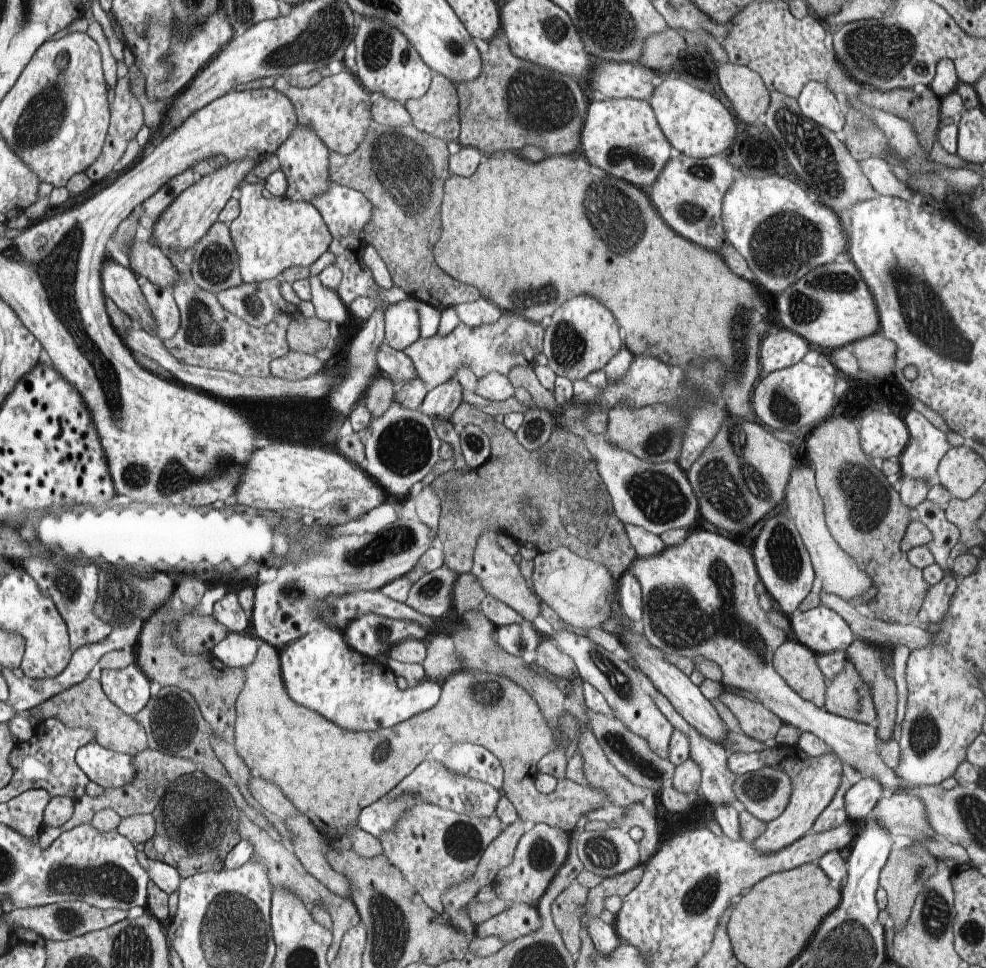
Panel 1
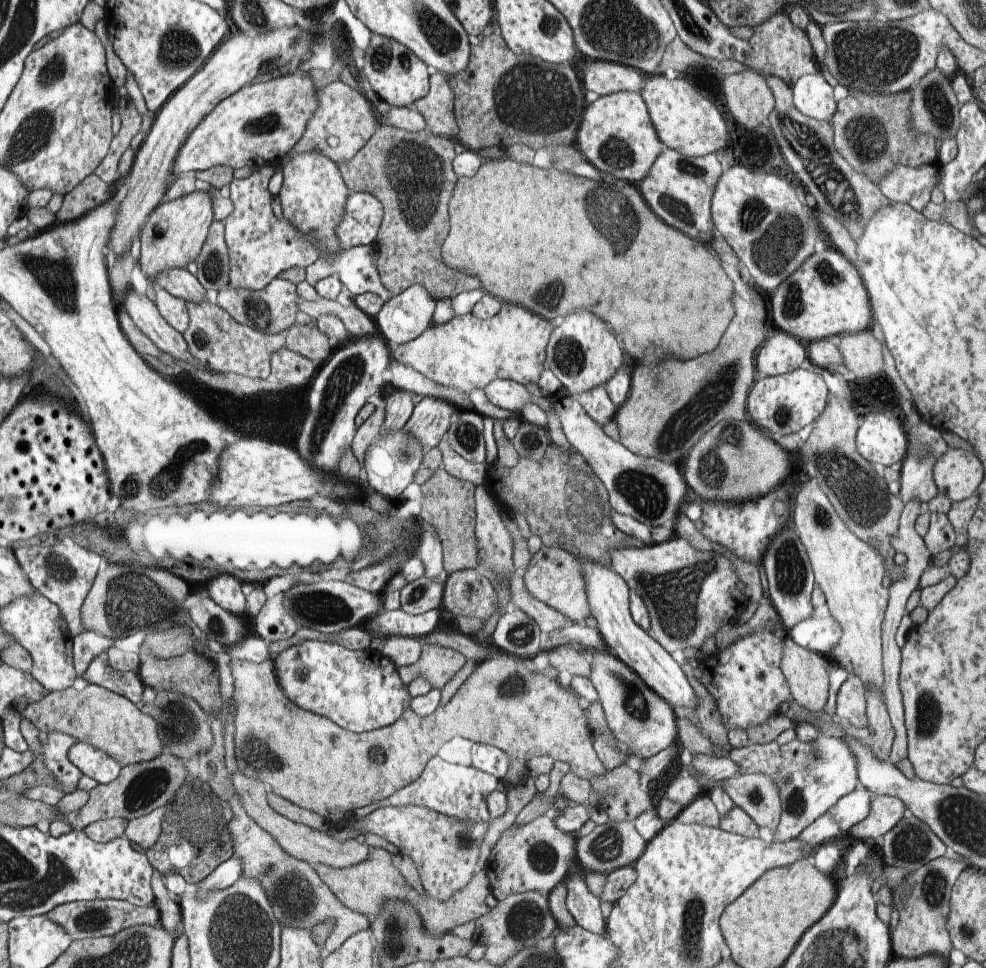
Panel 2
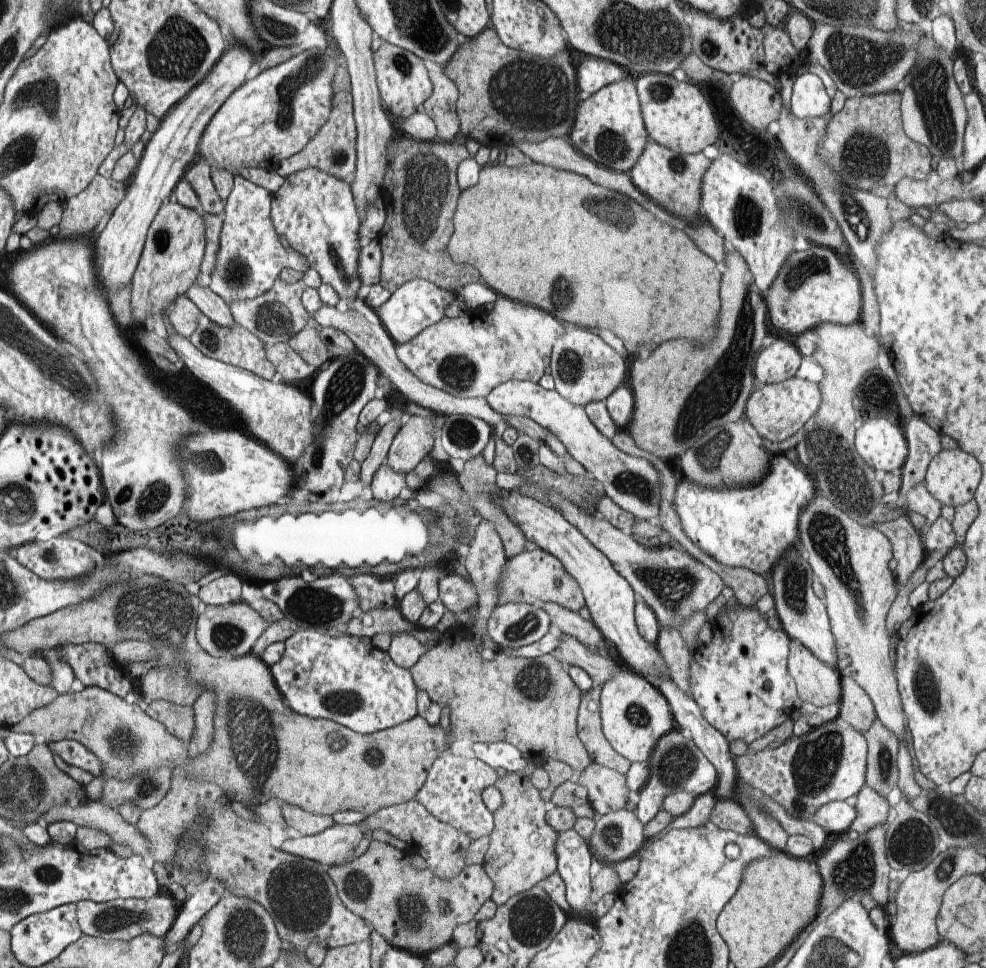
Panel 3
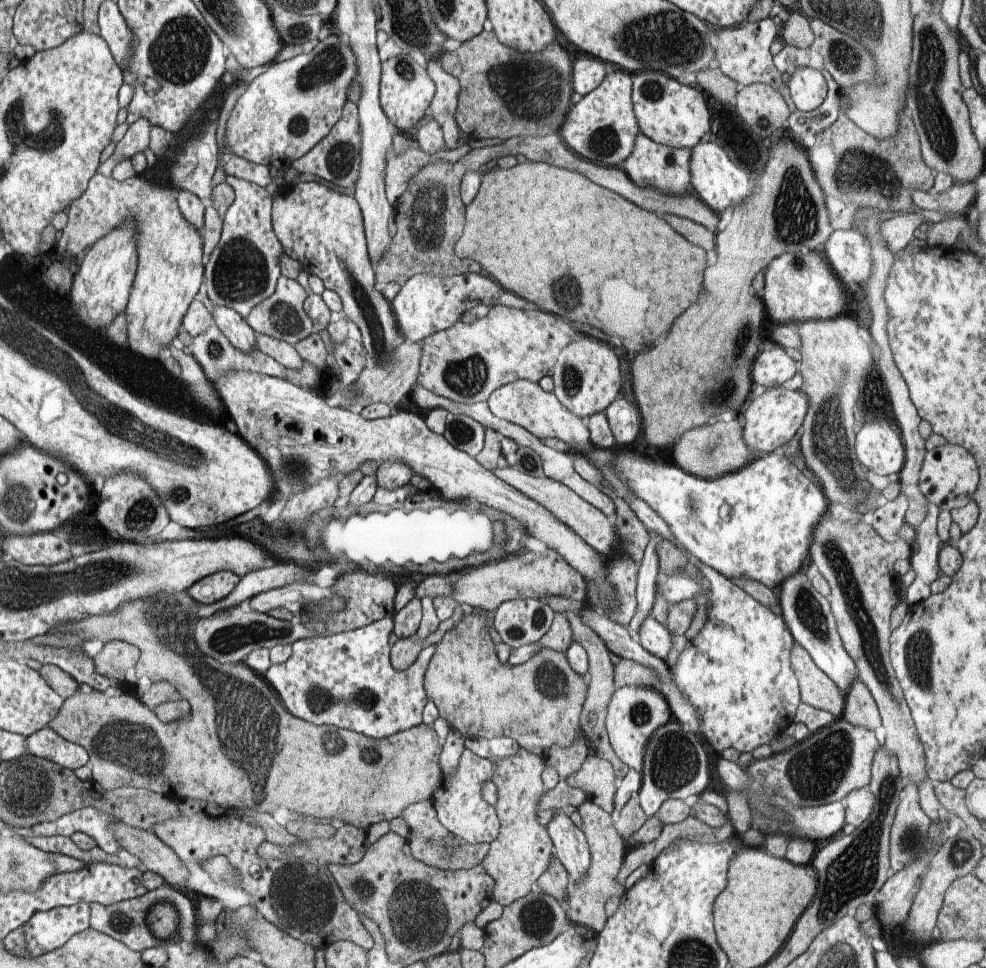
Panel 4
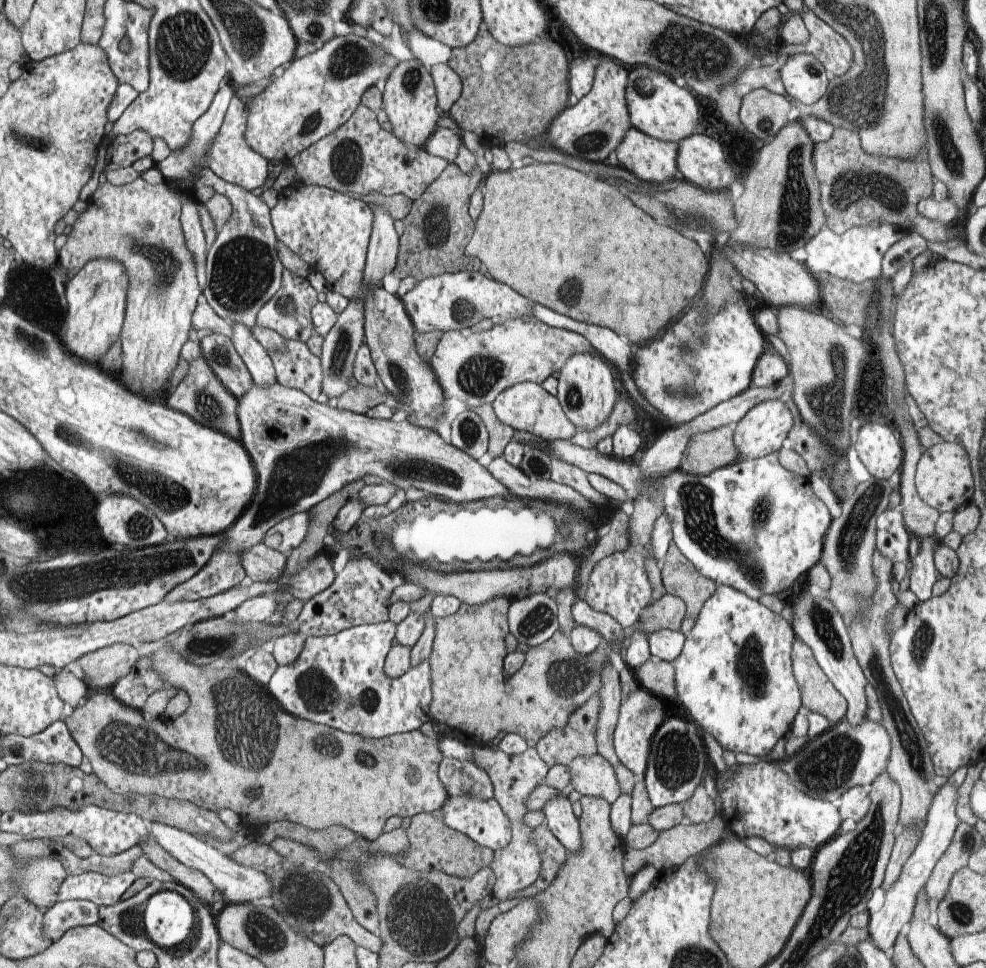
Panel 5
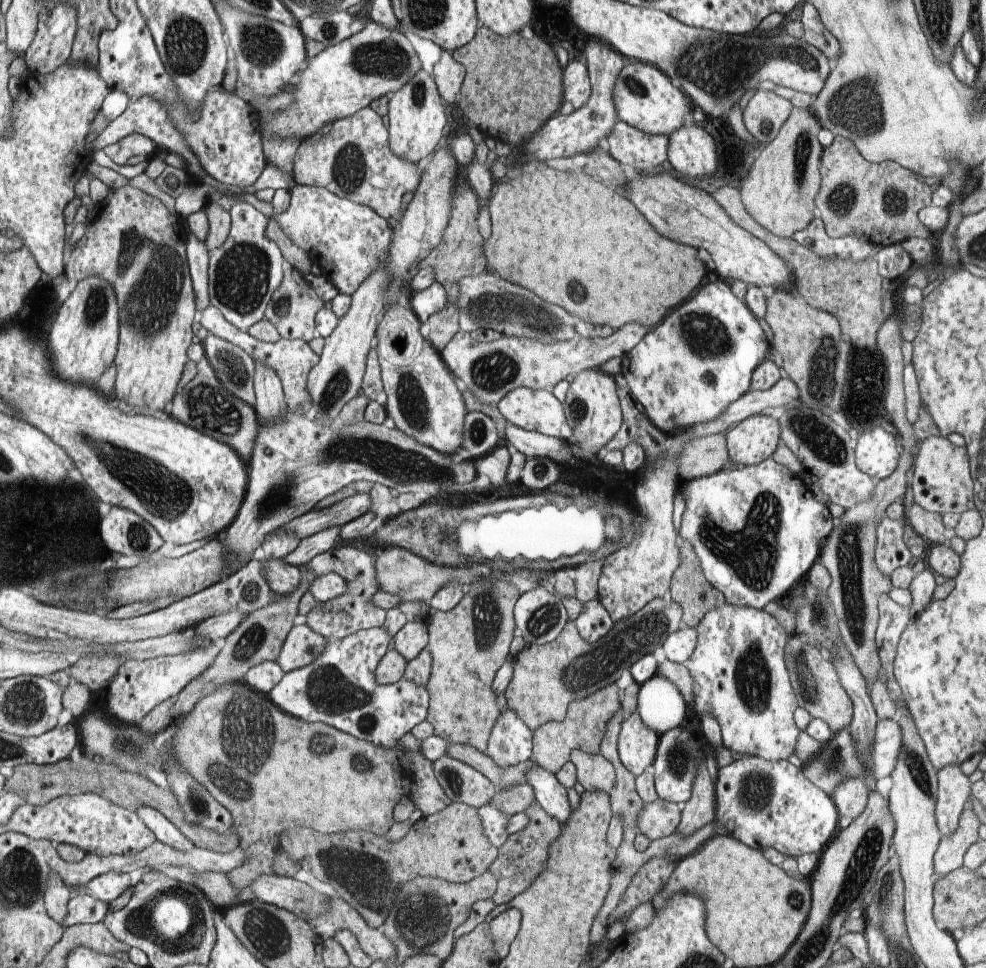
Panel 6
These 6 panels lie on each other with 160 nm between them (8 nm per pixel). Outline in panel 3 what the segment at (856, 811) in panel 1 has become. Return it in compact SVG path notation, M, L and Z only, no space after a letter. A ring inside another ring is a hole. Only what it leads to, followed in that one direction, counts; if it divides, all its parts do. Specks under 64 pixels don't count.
M853 800L833 801L822 806L816 814L813 815L811 821L820 825L827 834L846 833L855 820L856 808Z

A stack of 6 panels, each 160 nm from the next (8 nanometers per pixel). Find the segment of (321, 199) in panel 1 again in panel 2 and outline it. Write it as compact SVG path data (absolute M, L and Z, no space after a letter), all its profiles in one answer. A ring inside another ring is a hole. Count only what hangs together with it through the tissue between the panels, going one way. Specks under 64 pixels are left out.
M350 192L342 222L336 226L336 238L342 249L373 245L384 217L378 198L369 193Z

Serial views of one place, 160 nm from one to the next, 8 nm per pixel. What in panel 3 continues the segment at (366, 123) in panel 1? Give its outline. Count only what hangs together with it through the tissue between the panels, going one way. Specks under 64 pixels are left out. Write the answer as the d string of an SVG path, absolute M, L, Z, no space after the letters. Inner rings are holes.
M340 91L332 94L332 108L326 124L316 132L313 140L302 148L298 155L290 156L278 168L278 174L282 177L294 175L294 172L301 172L304 168L318 168L326 174L332 174L336 178L350 181L355 175L357 162L357 129L353 114L352 94Z

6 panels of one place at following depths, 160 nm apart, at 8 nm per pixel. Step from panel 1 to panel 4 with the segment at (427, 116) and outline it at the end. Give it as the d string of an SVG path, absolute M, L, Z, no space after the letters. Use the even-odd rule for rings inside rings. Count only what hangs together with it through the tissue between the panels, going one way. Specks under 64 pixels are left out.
M438 59L428 61L428 75L435 85L435 94L427 114L434 118L441 127L443 140L449 150L458 147L461 131L456 123L456 110L458 108L461 86L459 81L442 69Z

